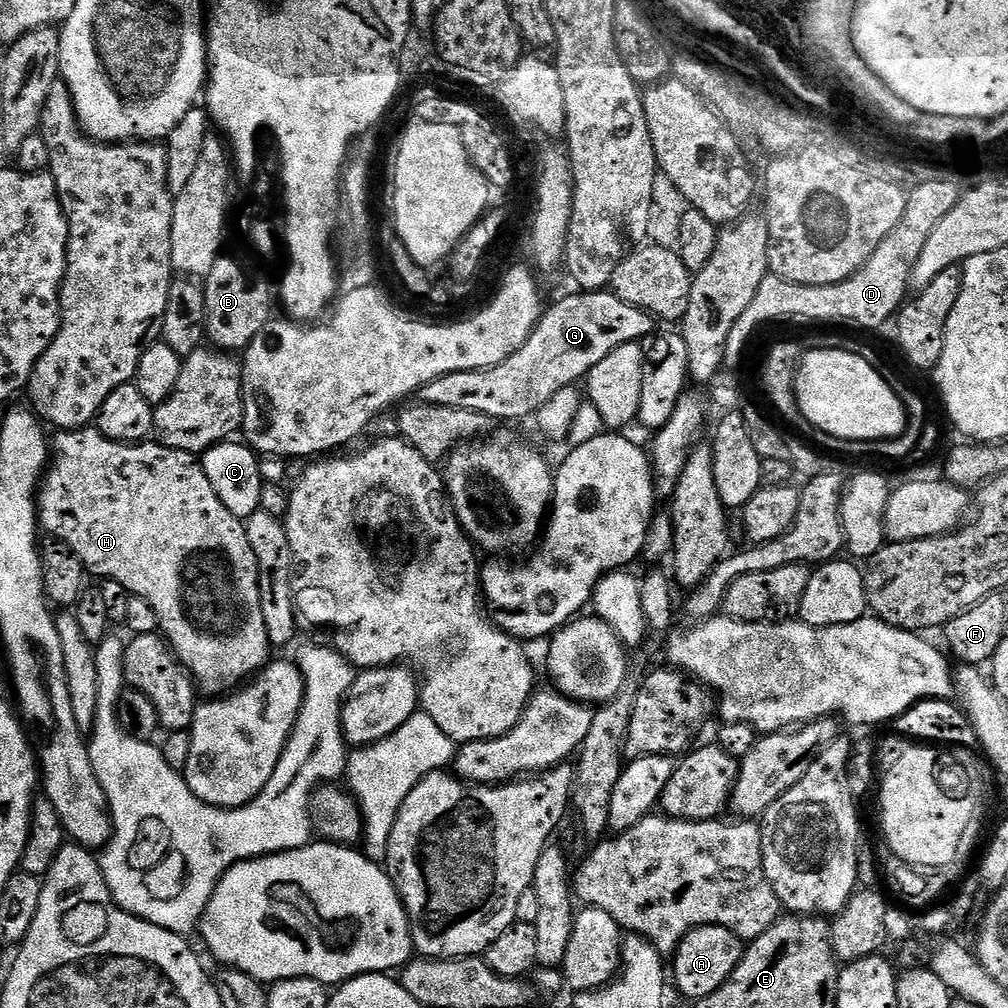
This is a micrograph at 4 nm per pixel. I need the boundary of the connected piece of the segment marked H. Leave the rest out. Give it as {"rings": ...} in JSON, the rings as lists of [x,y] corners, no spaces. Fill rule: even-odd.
{"rings":[[[95,426],[76,428],[73,432],[63,430],[55,433],[50,444],[50,463],[45,471],[43,481],[38,489],[38,524],[49,533],[49,537],[61,540],[68,544],[74,554],[83,562],[85,569],[99,578],[107,578],[121,584],[128,593],[138,598],[146,598],[150,606],[154,606],[154,614],[158,614],[160,623],[159,631],[162,633],[172,652],[180,659],[192,679],[195,680],[197,689],[205,692],[205,697],[220,698],[231,694],[269,663],[274,649],[270,638],[266,634],[266,622],[262,619],[262,598],[258,586],[258,558],[254,558],[254,550],[250,550],[250,538],[246,538],[244,529],[245,521],[241,517],[230,514],[226,506],[222,506],[222,498],[214,494],[214,486],[210,486],[210,478],[206,478],[203,463],[191,452],[174,450],[155,442],[141,442],[139,444],[119,444],[108,440]],[[198,550],[198,564],[184,564],[192,558],[192,552]]]}

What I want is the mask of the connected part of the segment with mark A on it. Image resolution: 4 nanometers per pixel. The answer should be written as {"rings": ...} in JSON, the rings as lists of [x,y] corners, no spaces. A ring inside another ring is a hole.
{"rings":[[[707,924],[701,928],[690,930],[686,938],[676,947],[670,960],[670,980],[689,1002],[704,1000],[714,990],[718,990],[734,974],[738,962],[744,956],[746,944],[739,940],[730,930],[722,926]]]}

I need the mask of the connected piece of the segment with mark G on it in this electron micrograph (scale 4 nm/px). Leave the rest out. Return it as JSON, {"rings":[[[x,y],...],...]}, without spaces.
{"rings":[[[583,290],[573,291],[573,296],[564,296],[552,309],[545,311],[541,315],[540,322],[530,334],[530,338],[521,346],[514,354],[510,354],[510,358],[506,358],[500,364],[496,364],[493,368],[479,368],[478,370],[462,370],[461,372],[451,372],[445,376],[440,376],[431,380],[425,388],[421,388],[418,396],[423,403],[433,404],[434,406],[450,406],[454,410],[474,410],[478,414],[487,416],[491,421],[496,420],[520,420],[523,416],[531,417],[537,413],[544,404],[550,402],[564,387],[575,385],[580,380],[583,381],[590,370],[594,370],[594,366],[598,366],[598,362],[602,362],[602,358],[606,358],[606,354],[610,354],[614,350],[618,350],[618,346],[626,346],[627,344],[640,344],[646,337],[657,331],[657,321],[646,310],[638,310],[638,306],[630,306],[626,302],[622,302],[622,298],[618,298],[610,290],[601,290],[599,292],[586,292]]]}

